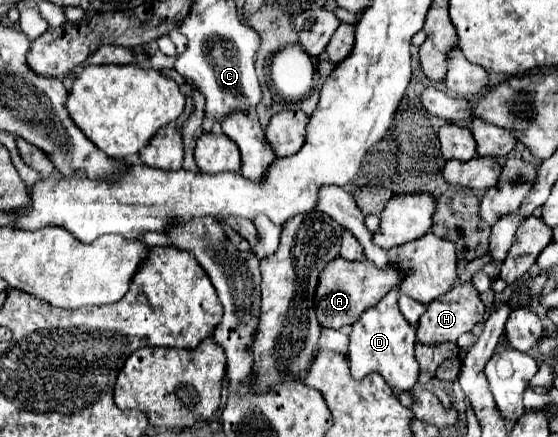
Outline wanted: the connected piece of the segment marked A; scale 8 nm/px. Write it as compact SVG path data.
M336 258L336 260L328 262L320 274L316 300L314 300L314 310L316 310L316 318L318 318L320 326L336 328L336 330L340 330L344 326L352 326L362 316L362 312L376 306L392 288L396 288L402 282L404 276L406 276L406 272L402 268L398 268L398 264L394 264L394 262L390 262L384 268L380 268L368 260L350 262L344 258Z

